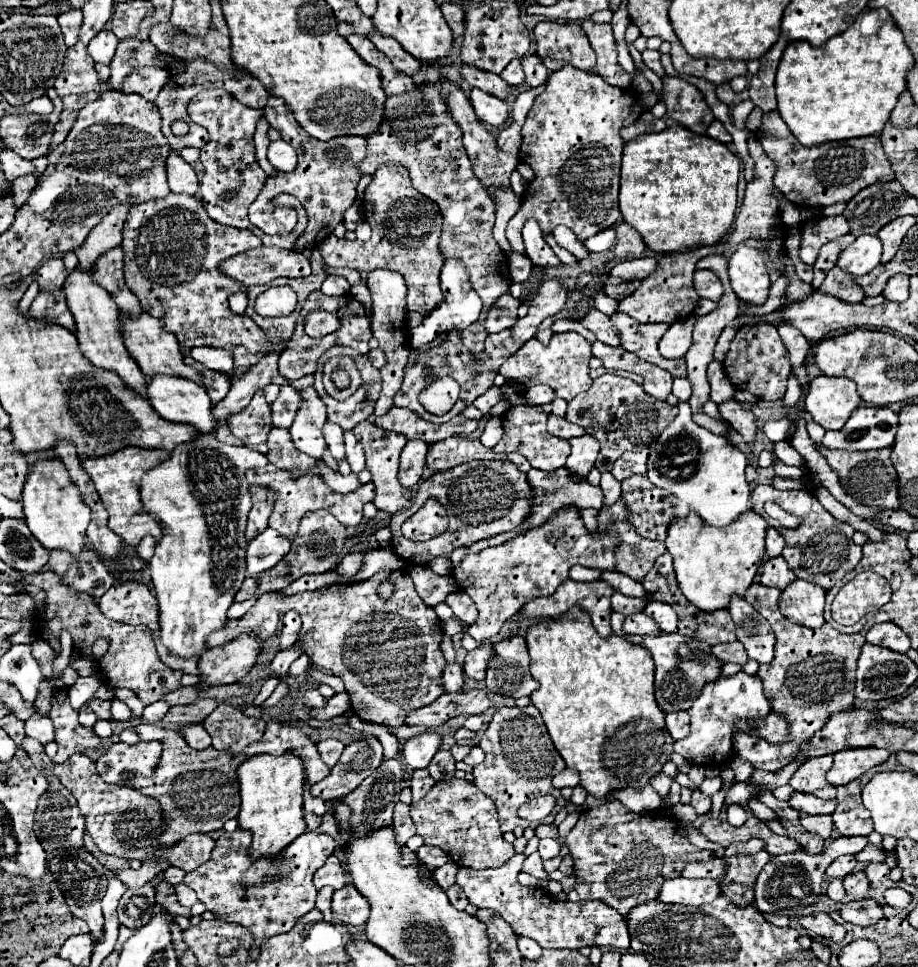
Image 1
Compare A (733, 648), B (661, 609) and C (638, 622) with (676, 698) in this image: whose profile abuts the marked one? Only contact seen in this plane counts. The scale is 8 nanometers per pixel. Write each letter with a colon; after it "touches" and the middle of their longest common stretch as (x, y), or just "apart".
A: touches (716, 656)
B: touches (669, 633)
C: touches (652, 635)

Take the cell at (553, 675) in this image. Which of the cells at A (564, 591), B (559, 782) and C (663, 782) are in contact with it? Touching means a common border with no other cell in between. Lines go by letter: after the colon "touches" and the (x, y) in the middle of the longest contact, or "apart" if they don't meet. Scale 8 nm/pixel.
A: touches (580, 608)
B: touches (577, 771)
C: touches (652, 776)

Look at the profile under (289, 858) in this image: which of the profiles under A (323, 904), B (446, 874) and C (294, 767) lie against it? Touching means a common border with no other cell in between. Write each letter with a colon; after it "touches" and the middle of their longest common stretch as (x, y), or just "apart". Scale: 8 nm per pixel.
A: touches (315, 898)
B: apart
C: touches (266, 857)

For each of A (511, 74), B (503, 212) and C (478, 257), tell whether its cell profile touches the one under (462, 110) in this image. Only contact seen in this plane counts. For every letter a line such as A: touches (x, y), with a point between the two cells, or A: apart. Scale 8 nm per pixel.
A: apart
B: touches (502, 188)
C: touches (462, 139)

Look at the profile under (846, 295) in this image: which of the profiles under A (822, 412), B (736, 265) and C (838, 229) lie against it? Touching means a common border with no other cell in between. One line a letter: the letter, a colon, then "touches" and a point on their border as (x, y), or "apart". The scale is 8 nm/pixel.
A: apart
B: apart
C: apart

